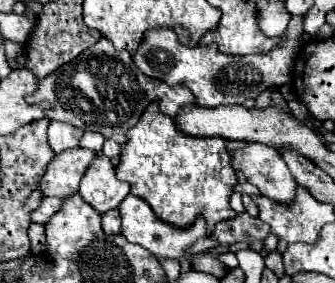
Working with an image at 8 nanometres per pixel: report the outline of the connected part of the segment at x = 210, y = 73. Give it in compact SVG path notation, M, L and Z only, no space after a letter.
M293 16L283 40L277 48L269 54L255 54L255 56L227 56L217 50L215 44L207 46L183 46L177 40L177 34L169 28L149 30L133 54L133 62L137 68L157 78L169 86L185 86L193 92L199 106L221 106L221 104L243 104L247 98L257 98L269 86L283 86L291 80L295 56L303 48L303 18Z

